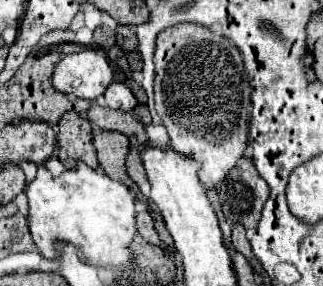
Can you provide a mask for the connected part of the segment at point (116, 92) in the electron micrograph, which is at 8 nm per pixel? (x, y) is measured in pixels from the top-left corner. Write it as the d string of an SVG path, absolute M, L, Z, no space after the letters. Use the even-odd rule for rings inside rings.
M112 81L104 93L106 105L110 109L122 109L122 111L132 111L136 107L136 99L130 93L130 89L124 83L116 83Z

